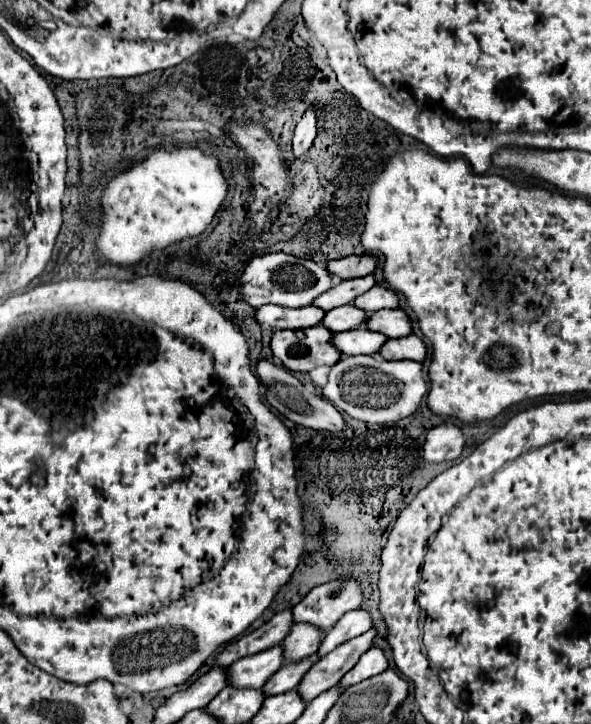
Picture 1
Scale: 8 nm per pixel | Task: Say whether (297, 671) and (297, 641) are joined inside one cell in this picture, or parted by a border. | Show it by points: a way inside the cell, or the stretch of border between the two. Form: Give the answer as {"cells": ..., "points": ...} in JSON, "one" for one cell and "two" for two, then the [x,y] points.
{"cells":"two","points":[[285,662],[296,664],[299,663],[301,660],[307,659],[308,657],[317,654]]}

